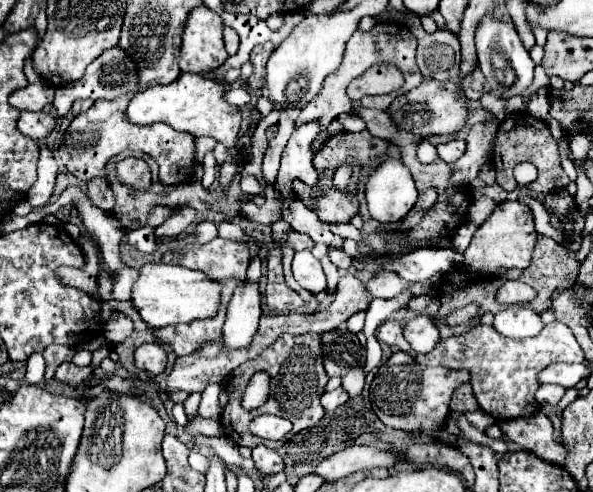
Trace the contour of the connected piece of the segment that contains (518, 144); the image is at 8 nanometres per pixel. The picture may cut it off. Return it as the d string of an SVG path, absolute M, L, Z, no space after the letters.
M519 111L519 113L511 113L499 127L499 143L493 143L493 165L497 171L497 185L503 187L505 191L515 191L519 185L513 177L513 167L519 163L533 163L539 171L539 177L535 179L533 185L529 185L529 189L535 189L535 193L545 195L551 193L555 189L567 187L569 185L569 177L565 175L563 167L561 167L561 157L559 157L559 149L555 139L549 133L549 127L543 119L535 119L531 117L527 111Z

